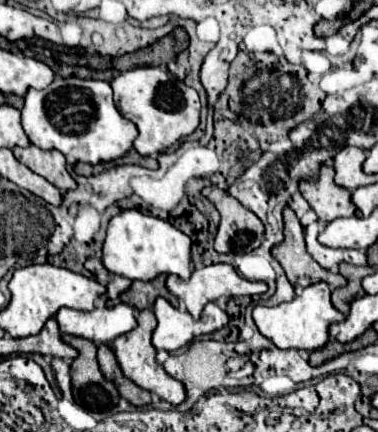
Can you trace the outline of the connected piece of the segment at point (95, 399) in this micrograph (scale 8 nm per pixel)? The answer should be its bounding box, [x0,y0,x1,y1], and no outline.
[62,336,120,412]

